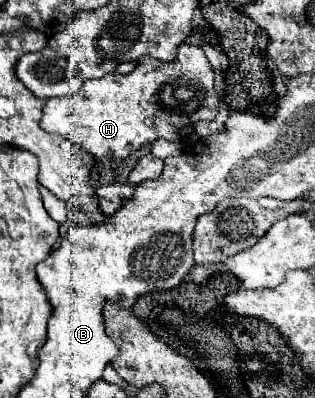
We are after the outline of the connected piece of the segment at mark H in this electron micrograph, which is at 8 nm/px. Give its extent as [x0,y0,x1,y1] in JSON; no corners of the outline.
[40,44,220,160]

